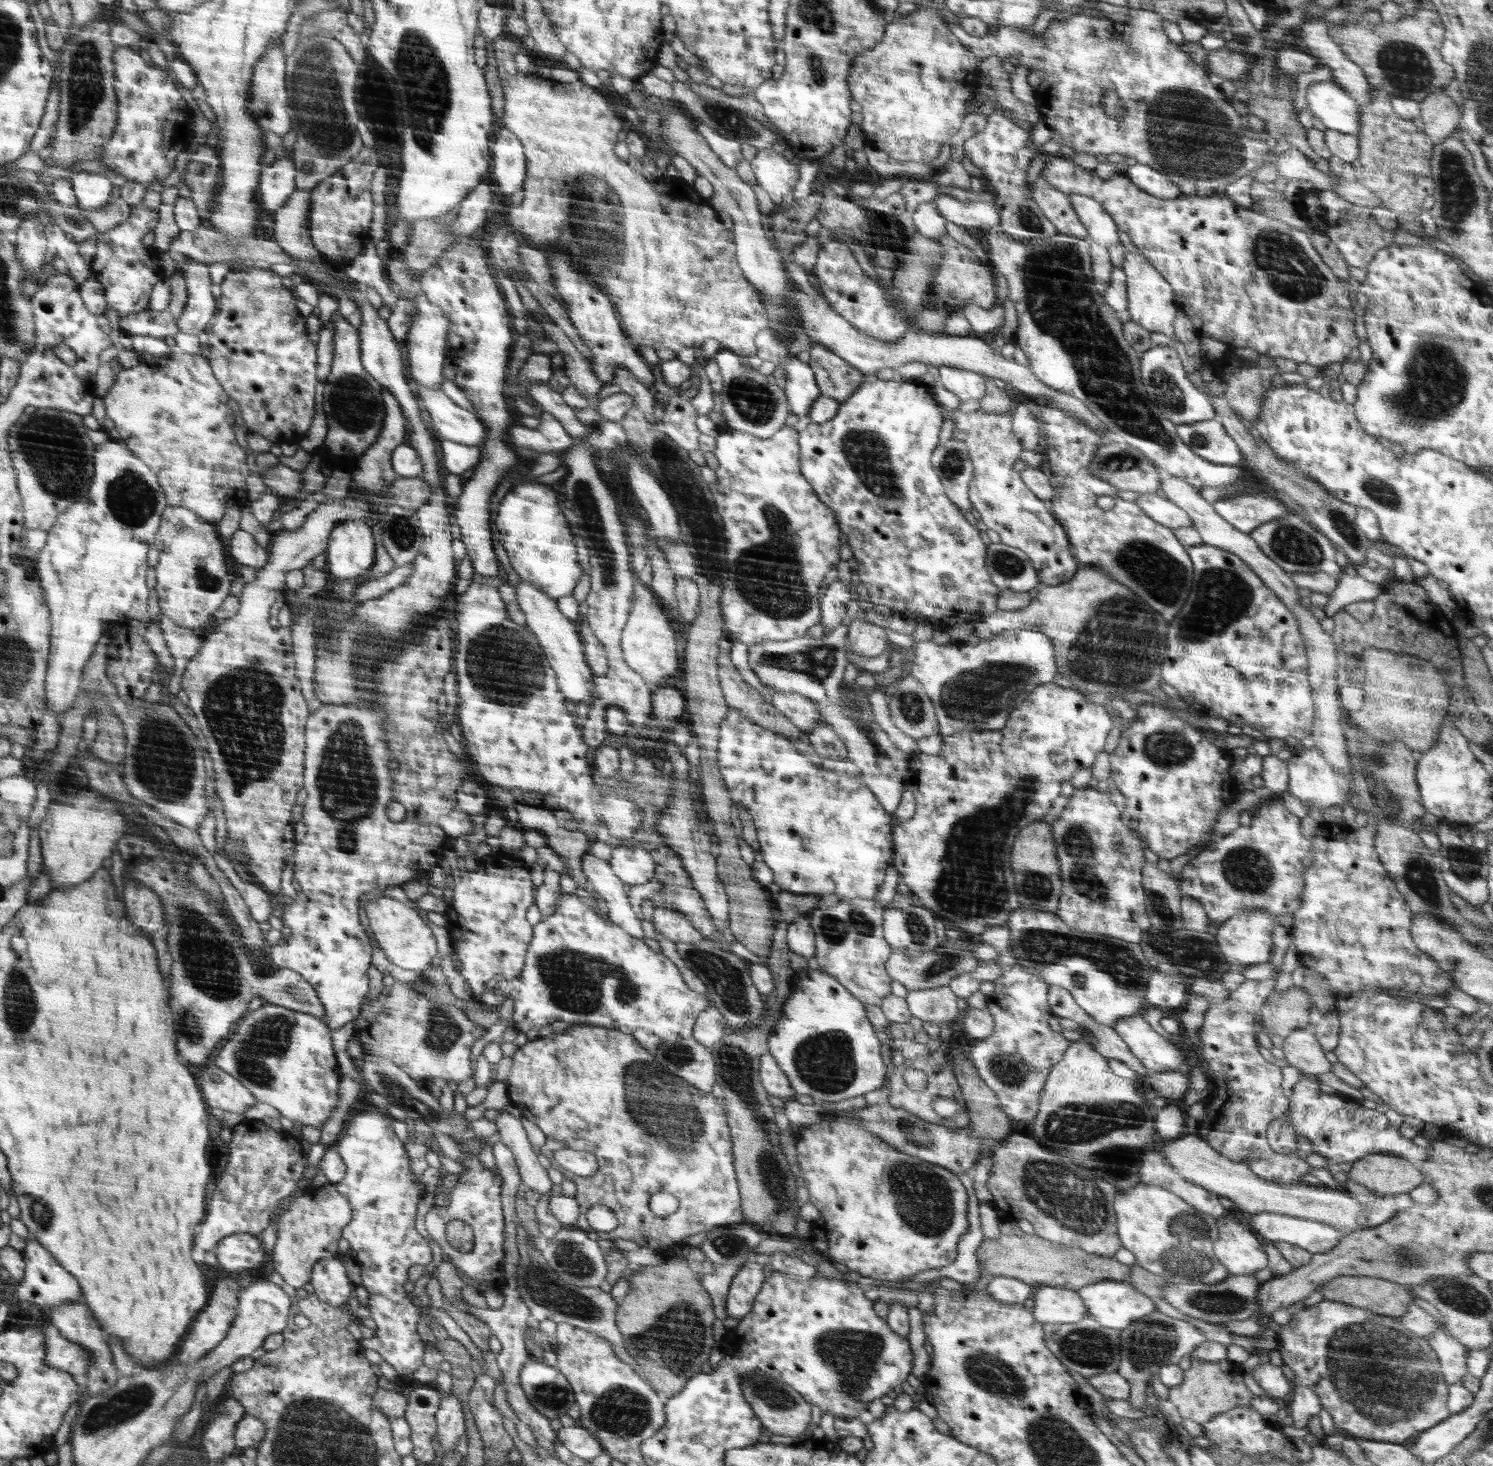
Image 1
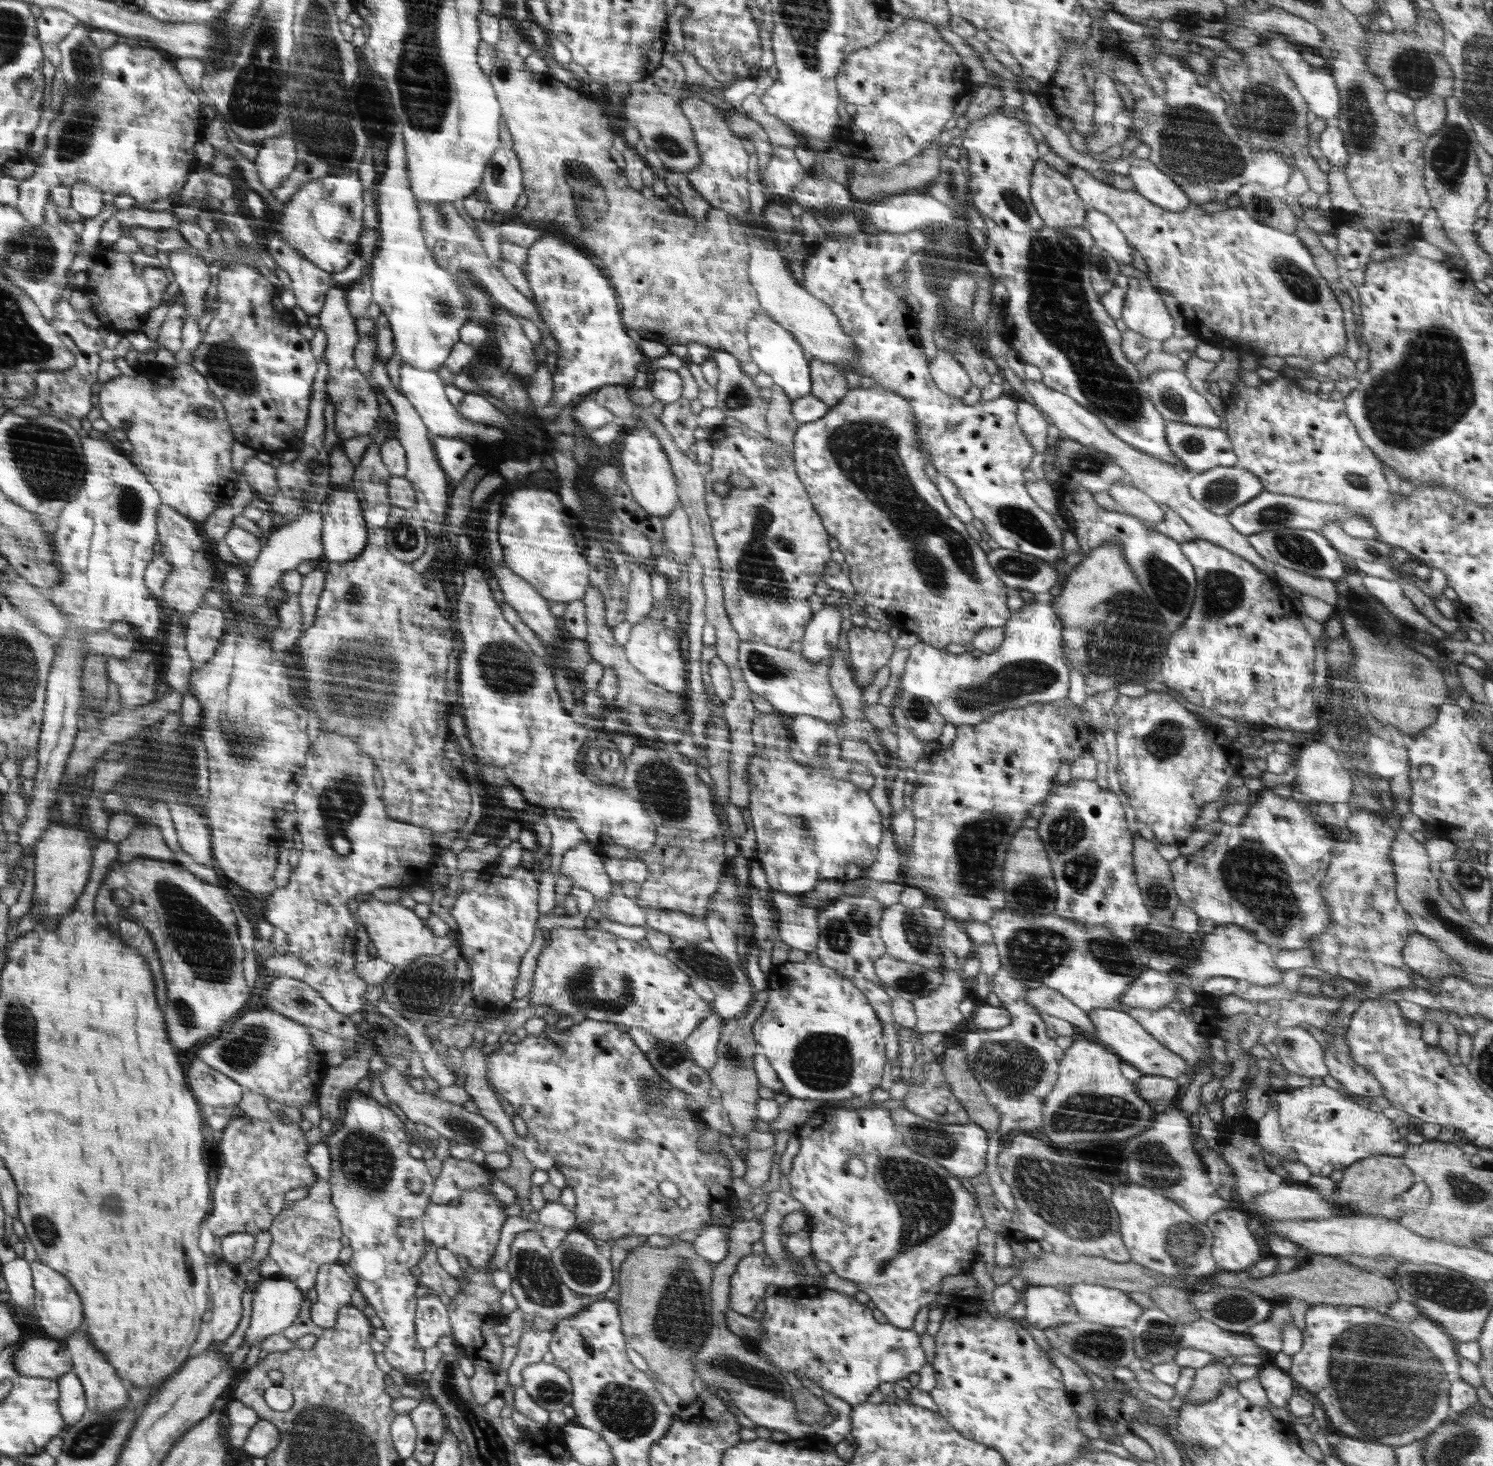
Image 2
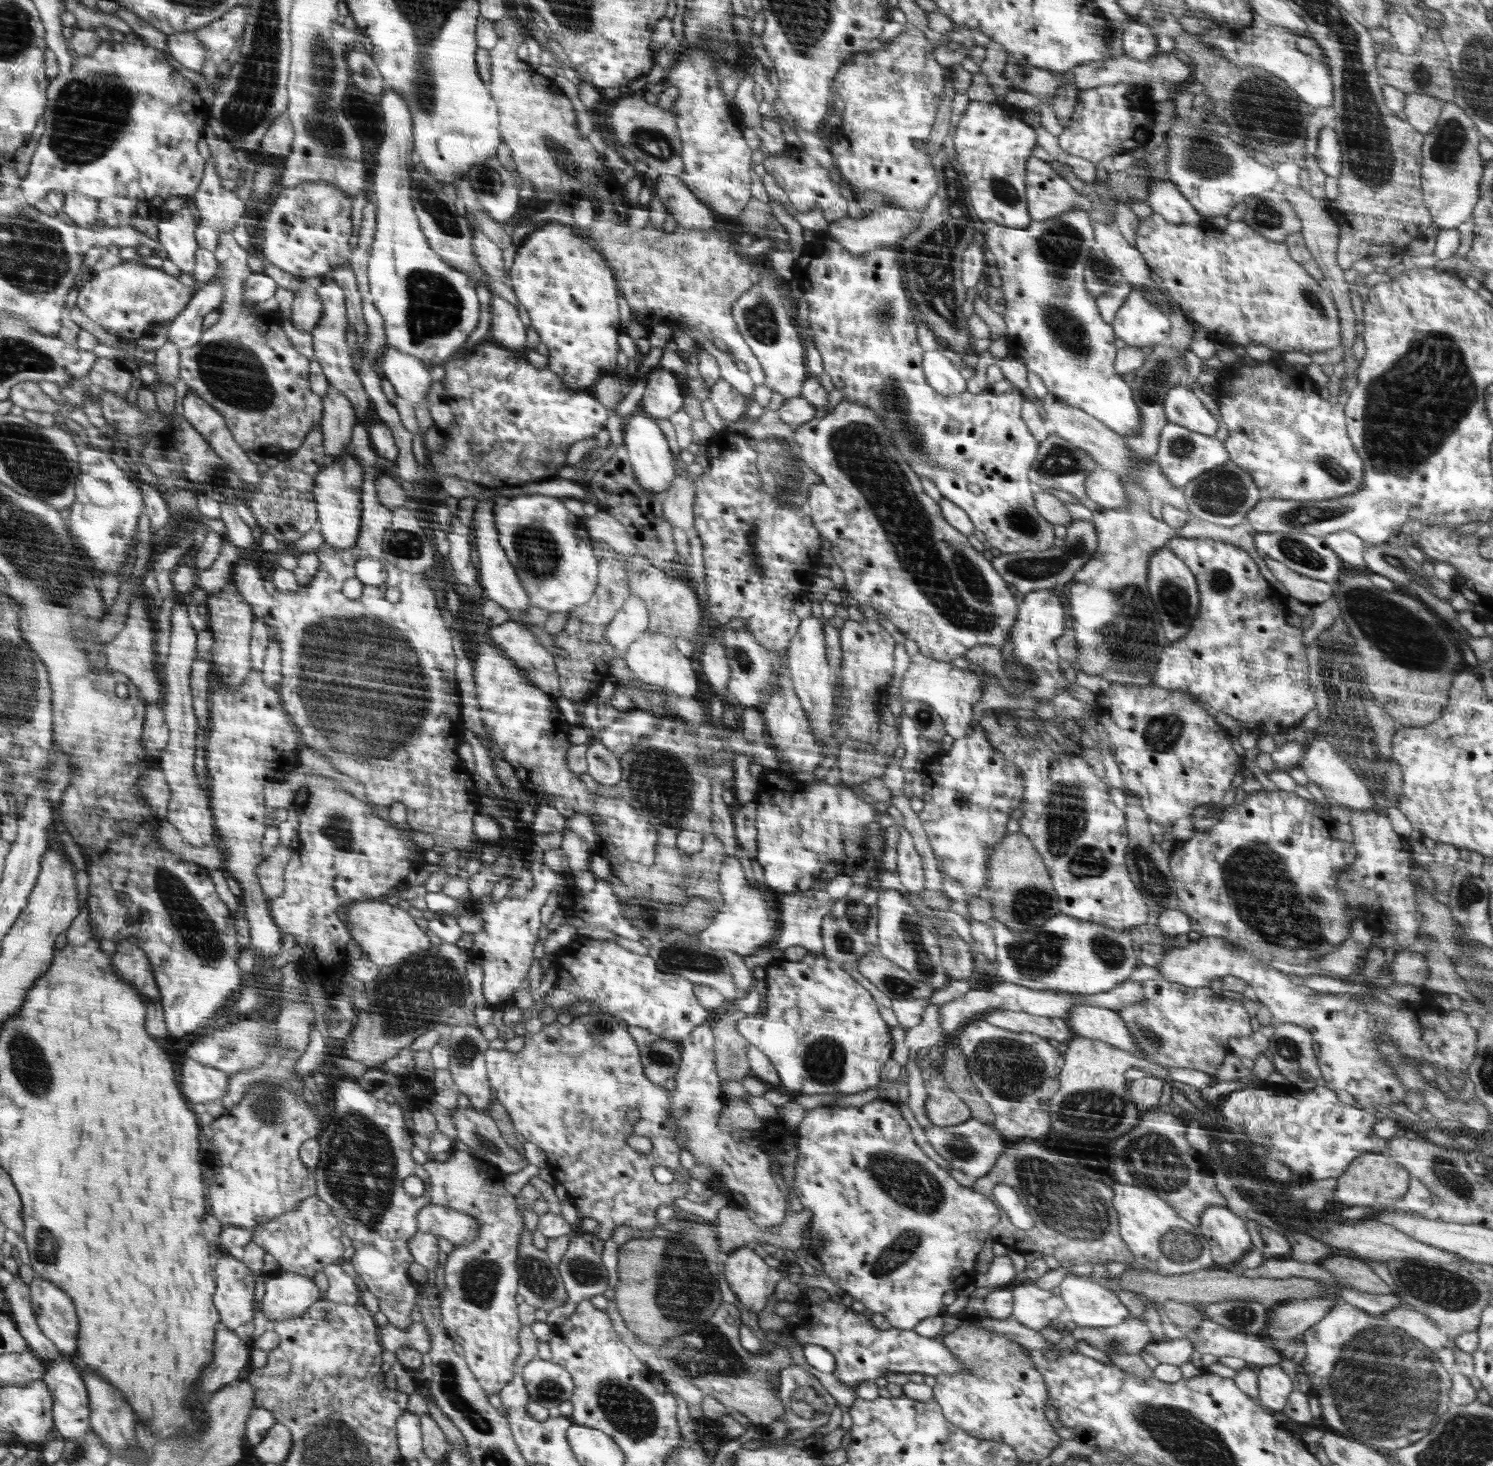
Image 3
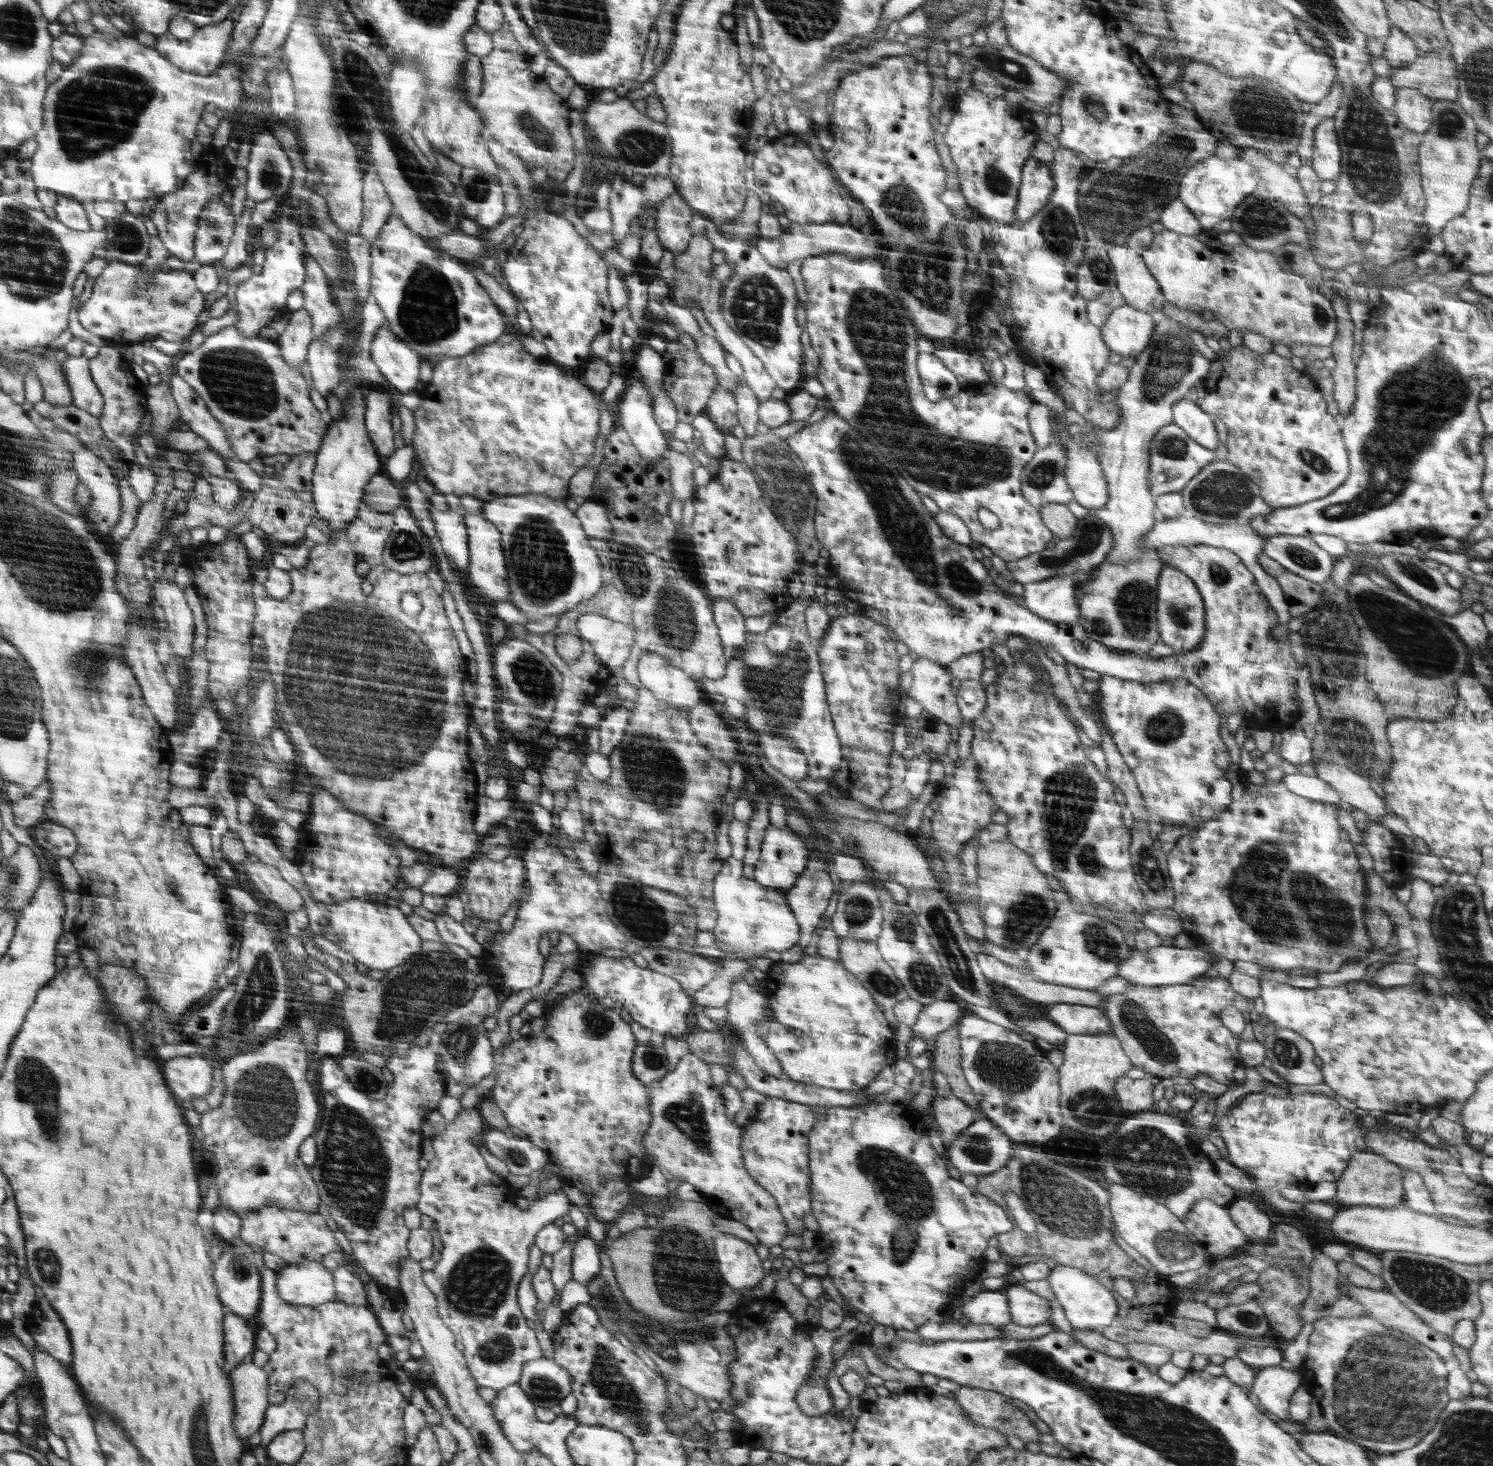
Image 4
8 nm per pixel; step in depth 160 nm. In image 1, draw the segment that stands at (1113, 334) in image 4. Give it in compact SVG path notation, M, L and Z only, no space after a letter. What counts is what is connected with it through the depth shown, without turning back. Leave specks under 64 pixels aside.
M1126 252L1122 270L1126 275L1127 310L1130 318L1150 332L1160 332L1176 340L1173 327L1178 305L1175 302L1173 288L1160 276L1160 273L1141 253Z

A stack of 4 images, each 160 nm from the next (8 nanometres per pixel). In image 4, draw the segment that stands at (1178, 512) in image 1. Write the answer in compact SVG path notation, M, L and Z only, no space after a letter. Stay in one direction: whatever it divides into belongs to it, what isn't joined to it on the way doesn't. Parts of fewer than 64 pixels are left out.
M1056 432L1066 449L1064 478L1073 499L1086 509L1098 510L1108 503L1107 482L1096 454L1074 442L1066 432Z

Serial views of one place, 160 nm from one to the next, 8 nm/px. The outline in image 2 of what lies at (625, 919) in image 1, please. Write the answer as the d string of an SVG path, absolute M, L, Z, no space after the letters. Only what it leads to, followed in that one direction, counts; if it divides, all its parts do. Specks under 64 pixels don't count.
M584 841L564 854L559 870L560 876L570 877L572 885L594 896L602 915L607 907L605 901L612 896L616 884L604 872L604 861L605 857Z

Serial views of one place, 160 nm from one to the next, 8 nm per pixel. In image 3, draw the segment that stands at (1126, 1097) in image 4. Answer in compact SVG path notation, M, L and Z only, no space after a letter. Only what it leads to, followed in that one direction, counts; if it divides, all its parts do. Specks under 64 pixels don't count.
M1152 1075L1129 1082L1127 1090L1131 1094L1134 1104L1142 1112L1150 1110L1150 1106L1154 1106L1160 1098L1164 1098L1164 1094L1172 1093L1167 1081Z

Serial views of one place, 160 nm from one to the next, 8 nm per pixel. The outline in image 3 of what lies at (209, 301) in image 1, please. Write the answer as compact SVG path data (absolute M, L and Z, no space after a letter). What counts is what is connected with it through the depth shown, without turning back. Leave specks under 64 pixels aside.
M179 209L168 218L158 221L159 242L182 273L193 276L197 259L198 241L195 239L196 218L190 209Z

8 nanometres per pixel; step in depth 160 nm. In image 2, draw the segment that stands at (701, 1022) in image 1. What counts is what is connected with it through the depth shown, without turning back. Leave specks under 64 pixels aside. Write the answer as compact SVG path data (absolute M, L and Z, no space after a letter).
M712 1014L711 1017L705 1018L699 1028L684 1042L694 1064L708 1073L717 1062L717 1046L722 1034L723 1021L720 1015Z

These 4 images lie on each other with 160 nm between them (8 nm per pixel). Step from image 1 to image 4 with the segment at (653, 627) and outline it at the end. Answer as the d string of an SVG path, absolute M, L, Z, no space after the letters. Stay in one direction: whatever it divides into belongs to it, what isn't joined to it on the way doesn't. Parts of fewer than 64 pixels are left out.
M656 653L640 655L637 672L640 686L651 690L658 700L672 706L696 706L702 698L697 680Z

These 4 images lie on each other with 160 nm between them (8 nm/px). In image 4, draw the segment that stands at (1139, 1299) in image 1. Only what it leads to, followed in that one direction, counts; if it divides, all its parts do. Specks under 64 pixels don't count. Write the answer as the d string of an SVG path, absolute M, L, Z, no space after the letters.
M1058 1265L1051 1269L1047 1279L1073 1329L1099 1331L1115 1323L1118 1312L1116 1299L1099 1278L1073 1266Z

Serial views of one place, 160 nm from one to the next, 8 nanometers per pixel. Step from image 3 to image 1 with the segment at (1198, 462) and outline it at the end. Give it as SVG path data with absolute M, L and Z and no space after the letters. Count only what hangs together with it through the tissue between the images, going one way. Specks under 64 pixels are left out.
M1218 419L1175 425L1176 435L1192 453L1216 464L1238 464L1242 455Z

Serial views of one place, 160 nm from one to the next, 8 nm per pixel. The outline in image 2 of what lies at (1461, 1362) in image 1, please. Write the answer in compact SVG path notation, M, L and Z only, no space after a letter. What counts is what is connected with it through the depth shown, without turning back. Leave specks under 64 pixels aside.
M1422 1314L1410 1322L1410 1330L1436 1354L1440 1360L1441 1366L1446 1374L1458 1373L1461 1358L1457 1354L1457 1344L1450 1337L1440 1324L1434 1324L1435 1321Z

